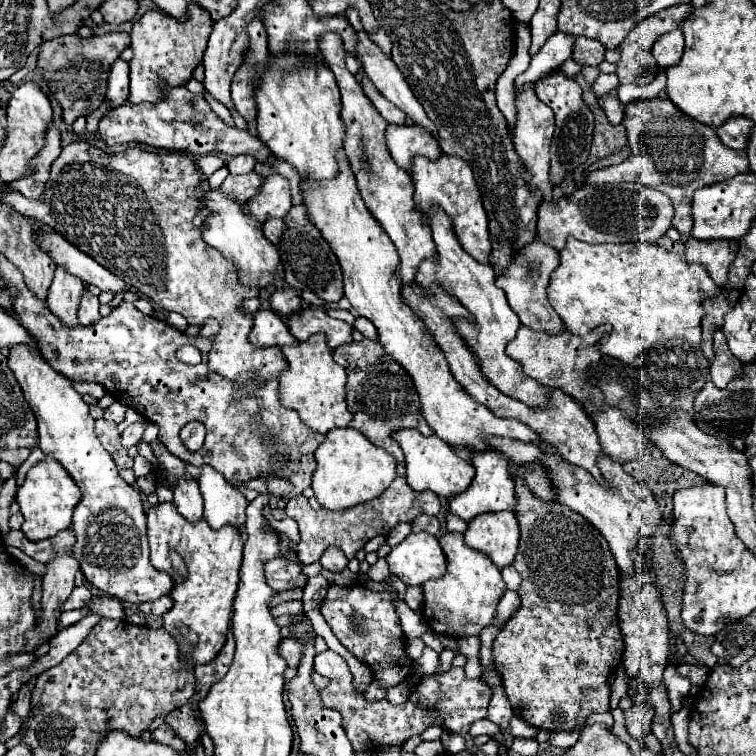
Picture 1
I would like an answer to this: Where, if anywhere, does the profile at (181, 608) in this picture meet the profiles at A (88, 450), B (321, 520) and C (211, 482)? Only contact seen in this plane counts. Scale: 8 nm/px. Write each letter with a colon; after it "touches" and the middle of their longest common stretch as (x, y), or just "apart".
A: touches (149, 557)
B: apart
C: touches (221, 527)

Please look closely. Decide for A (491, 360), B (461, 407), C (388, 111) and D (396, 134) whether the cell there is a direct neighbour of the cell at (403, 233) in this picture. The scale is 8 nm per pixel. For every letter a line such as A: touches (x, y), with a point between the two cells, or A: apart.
A: touches (427, 257)
B: touches (373, 216)
C: touches (373, 103)
D: touches (391, 154)

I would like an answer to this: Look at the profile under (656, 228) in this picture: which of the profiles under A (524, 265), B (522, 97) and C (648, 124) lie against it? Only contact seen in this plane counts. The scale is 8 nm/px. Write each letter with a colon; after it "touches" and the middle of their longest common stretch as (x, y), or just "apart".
A: touches (548, 245)
B: touches (550, 199)
C: touches (643, 185)

